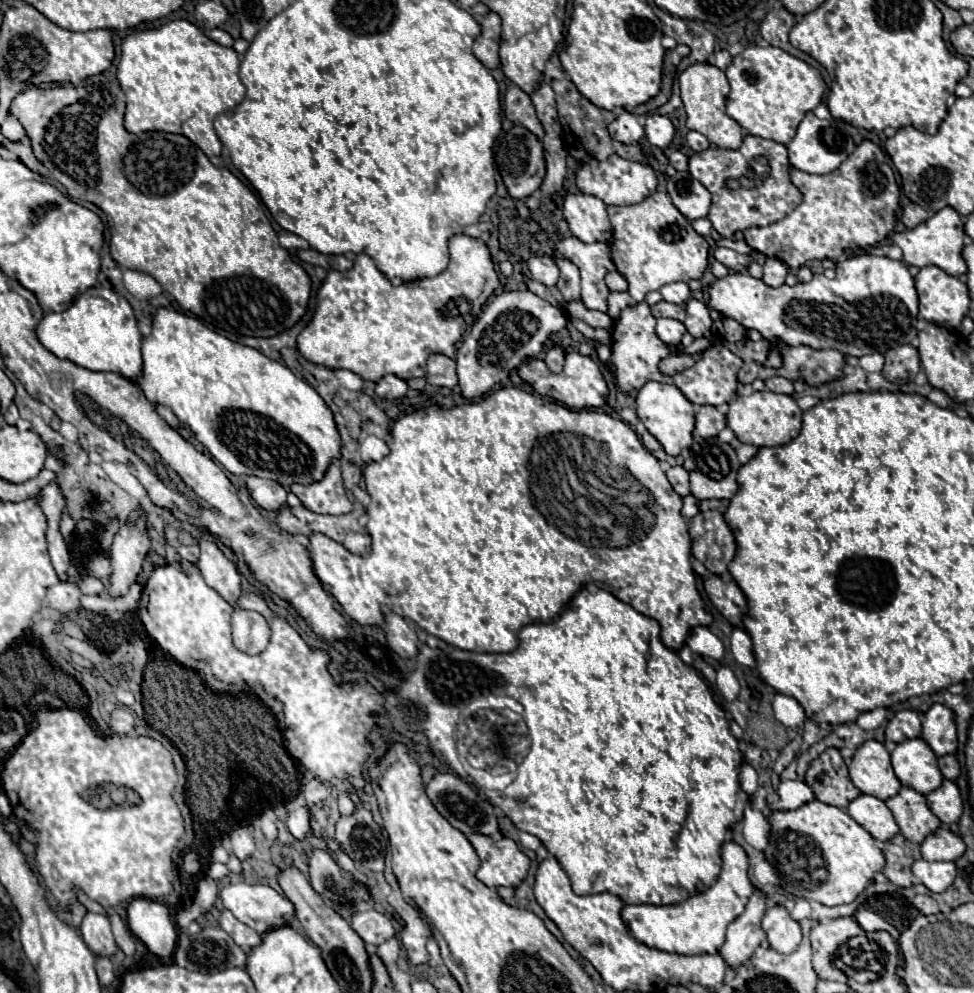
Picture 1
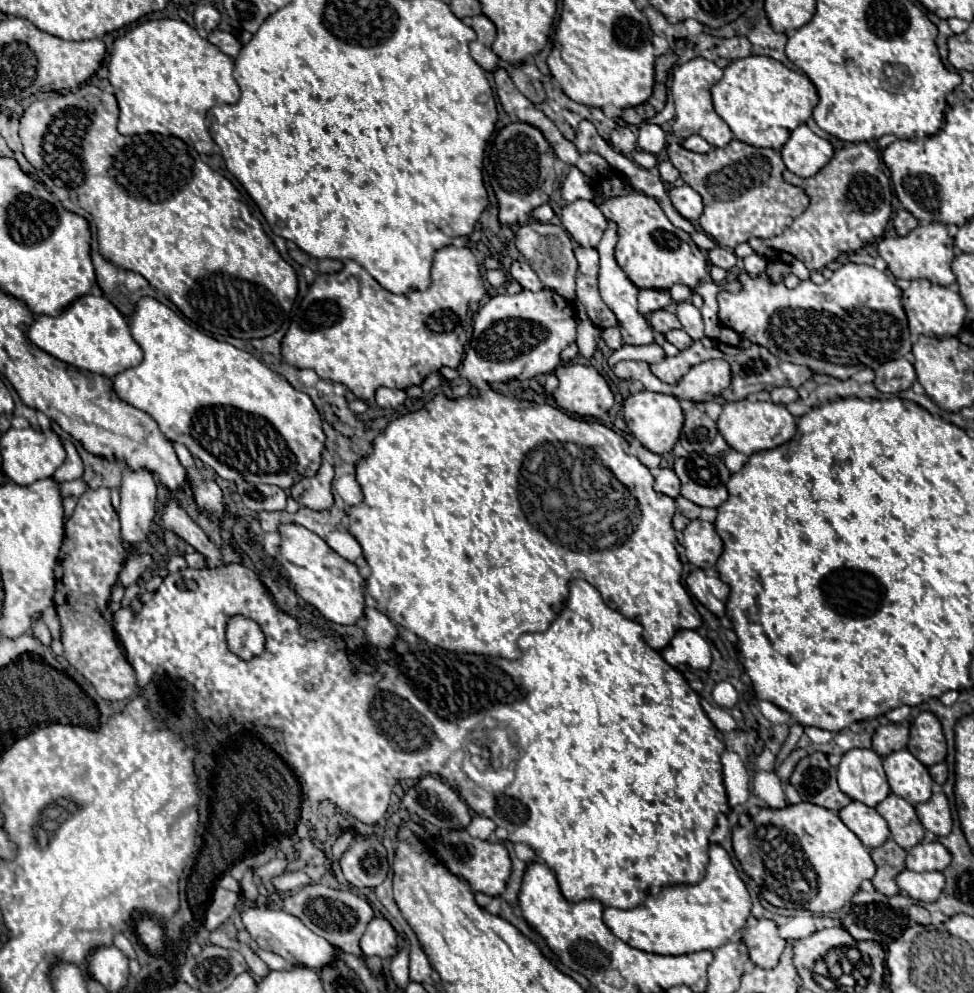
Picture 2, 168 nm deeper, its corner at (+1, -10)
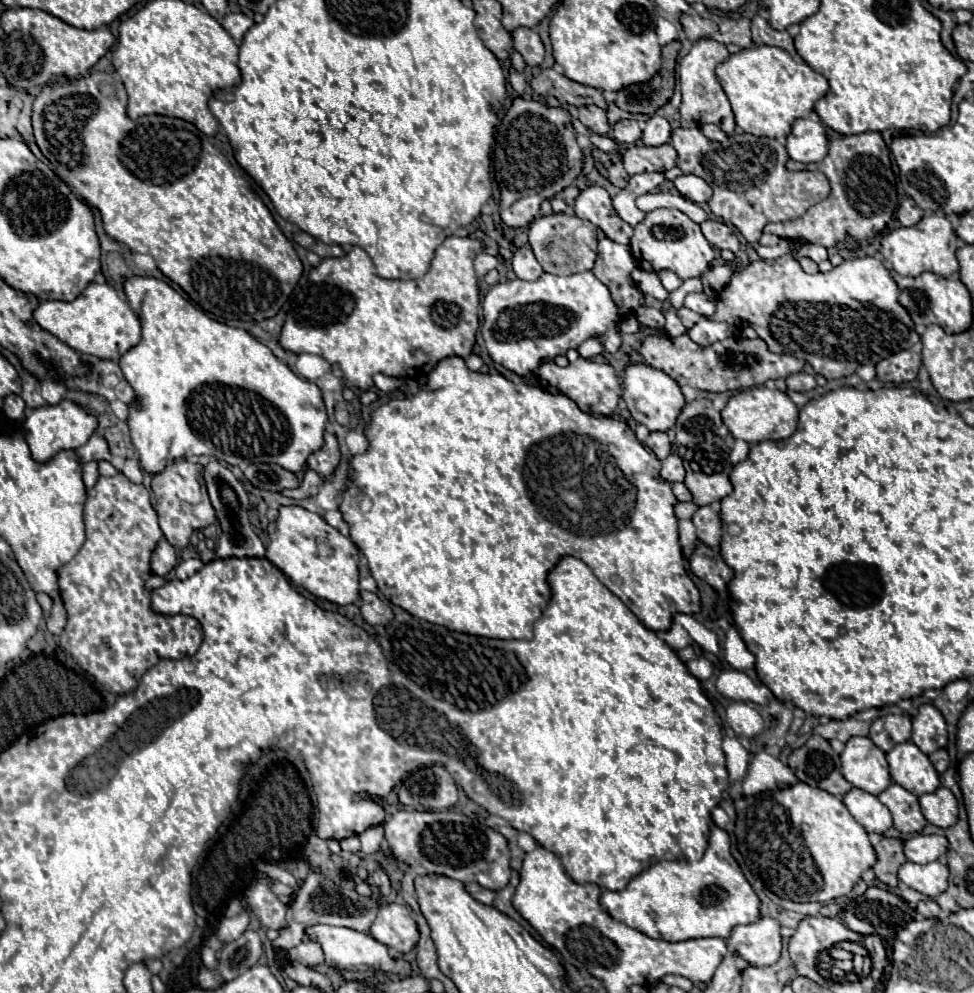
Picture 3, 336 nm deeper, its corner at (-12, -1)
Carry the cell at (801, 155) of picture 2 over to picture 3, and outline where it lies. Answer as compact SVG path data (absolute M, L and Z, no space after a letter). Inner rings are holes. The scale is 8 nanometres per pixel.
M808 118L794 120L792 130L786 136L786 150L794 162L820 162L828 152L826 128Z

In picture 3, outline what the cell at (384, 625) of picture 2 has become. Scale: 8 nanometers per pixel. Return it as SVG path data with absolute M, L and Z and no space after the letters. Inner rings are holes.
M360 590L360 614L372 626L386 626L394 618L392 610L374 592L366 590Z

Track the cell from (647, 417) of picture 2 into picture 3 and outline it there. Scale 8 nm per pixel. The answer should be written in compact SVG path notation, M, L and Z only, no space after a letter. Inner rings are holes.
M628 364L626 366L626 374L624 374L624 390L622 390L622 398L628 406L628 412L632 414L632 418L640 424L644 424L648 430L662 430L666 432L668 428L674 426L680 410L684 408L686 400L680 392L680 386L662 370L656 370L648 364Z

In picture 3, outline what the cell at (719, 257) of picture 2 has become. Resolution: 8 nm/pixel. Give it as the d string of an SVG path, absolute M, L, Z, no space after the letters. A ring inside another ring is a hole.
M710 218L710 220L704 220L704 222L700 224L700 228L702 228L702 234L706 236L706 240L708 240L712 246L716 246L716 248L720 248L720 250L728 248L728 250L732 250L732 252L738 252L740 242L738 242L736 234L732 232L732 228L730 228L728 224Z

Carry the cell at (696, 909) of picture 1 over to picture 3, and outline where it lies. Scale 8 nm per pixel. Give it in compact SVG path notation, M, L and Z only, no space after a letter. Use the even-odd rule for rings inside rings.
M710 826L708 834L708 848L698 862L658 862L634 876L628 886L620 892L604 890L600 894L600 906L614 918L620 920L650 938L660 938L668 942L682 942L690 938L704 938L704 936L718 936L728 938L732 928L738 924L752 924L760 918L760 900L748 880L744 878L742 870L738 868L736 860L730 854L730 836L718 826Z

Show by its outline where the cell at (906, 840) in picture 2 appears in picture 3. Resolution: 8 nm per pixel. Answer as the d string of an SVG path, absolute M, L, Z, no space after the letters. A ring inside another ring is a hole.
M890 784L884 792L878 794L878 800L890 810L894 828L902 834L920 832L926 826L926 818L920 812L918 798L904 790L900 784Z

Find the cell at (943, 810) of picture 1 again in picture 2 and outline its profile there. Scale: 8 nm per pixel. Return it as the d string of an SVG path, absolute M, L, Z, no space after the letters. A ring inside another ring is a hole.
M935 791L933 797L927 803L921 803L915 807L917 809L917 817L921 821L921 825L935 833L935 835L947 835L951 833L953 827L953 817L951 817L951 809L949 809L949 801L945 797L943 791Z

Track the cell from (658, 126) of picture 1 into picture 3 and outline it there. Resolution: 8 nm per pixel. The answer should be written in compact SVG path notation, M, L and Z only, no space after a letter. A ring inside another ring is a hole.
M650 116L648 122L644 124L644 130L642 130L642 142L646 146L662 146L662 144L670 144L670 134L672 134L672 128L670 128L670 122L662 116Z

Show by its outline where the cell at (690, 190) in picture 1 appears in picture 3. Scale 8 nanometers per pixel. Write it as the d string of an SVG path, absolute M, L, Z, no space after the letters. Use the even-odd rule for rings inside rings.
M682 174L682 176L678 176L678 178L674 180L674 186L676 186L676 190L678 190L684 198L688 198L688 200L692 200L692 202L696 202L696 204L708 202L710 196L712 196L712 188L710 188L702 178L692 176L692 174Z

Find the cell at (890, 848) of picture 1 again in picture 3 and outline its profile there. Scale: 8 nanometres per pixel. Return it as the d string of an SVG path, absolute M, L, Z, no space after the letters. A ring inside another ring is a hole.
M882 838L876 846L876 864L872 866L876 878L880 882L884 882L888 888L896 888L898 886L898 878L896 872L898 868L906 862L904 856L904 848L902 848L902 840L894 840L894 838Z

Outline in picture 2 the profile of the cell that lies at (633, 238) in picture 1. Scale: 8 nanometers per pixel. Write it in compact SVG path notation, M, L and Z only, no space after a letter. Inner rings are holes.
M633 191L603 201L599 209L607 221L617 225L619 237L615 245L615 261L637 289L671 289L675 283L695 287L708 274L706 255L693 243L689 233L671 225L653 197Z

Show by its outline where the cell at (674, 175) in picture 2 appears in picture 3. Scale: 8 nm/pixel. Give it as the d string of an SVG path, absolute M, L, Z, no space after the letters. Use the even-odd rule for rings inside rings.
M630 144L622 150L622 160L630 176L642 172L666 172L676 166L676 150L670 144L658 148Z

